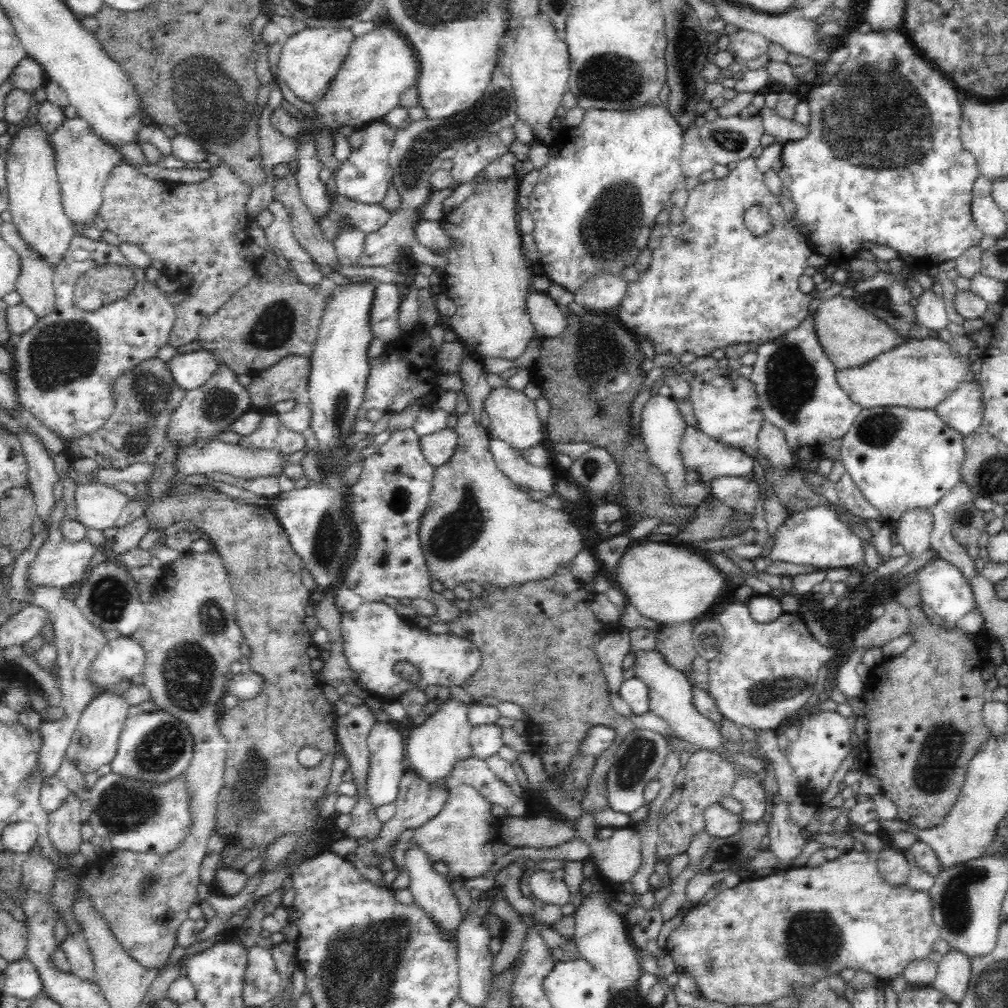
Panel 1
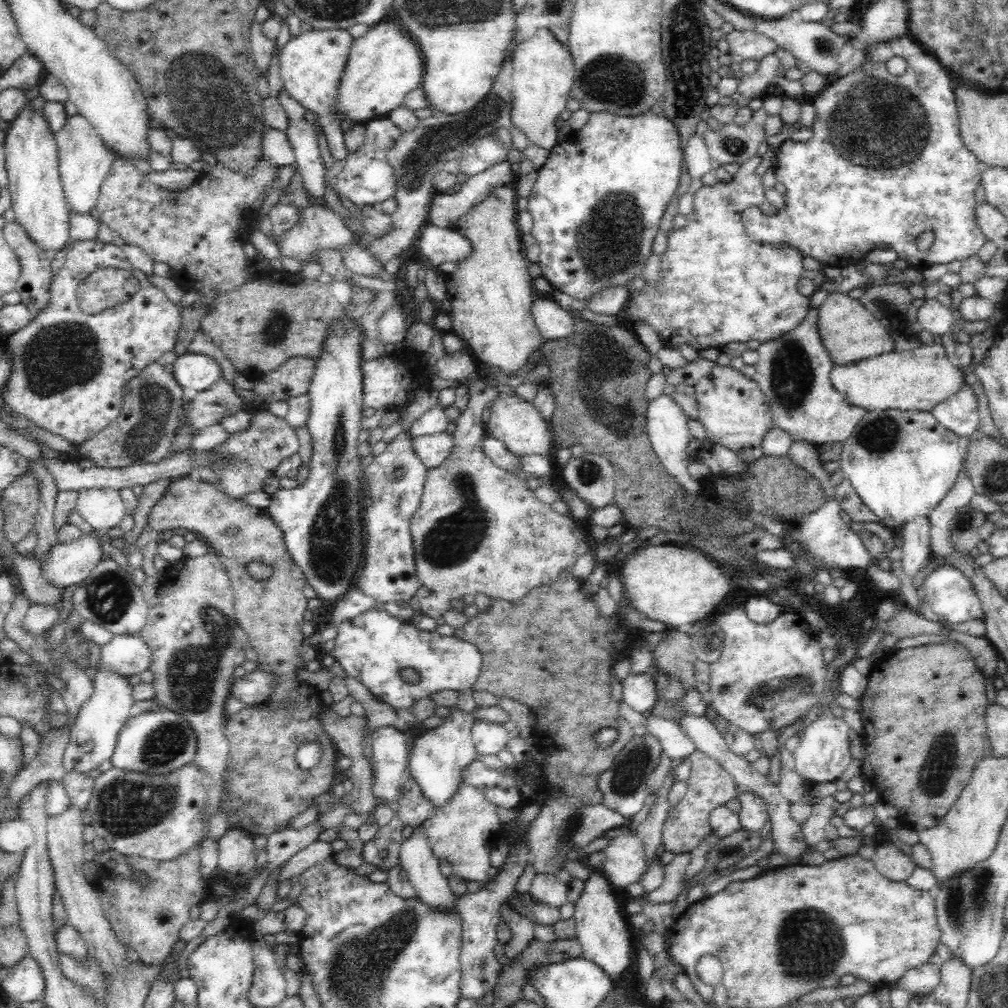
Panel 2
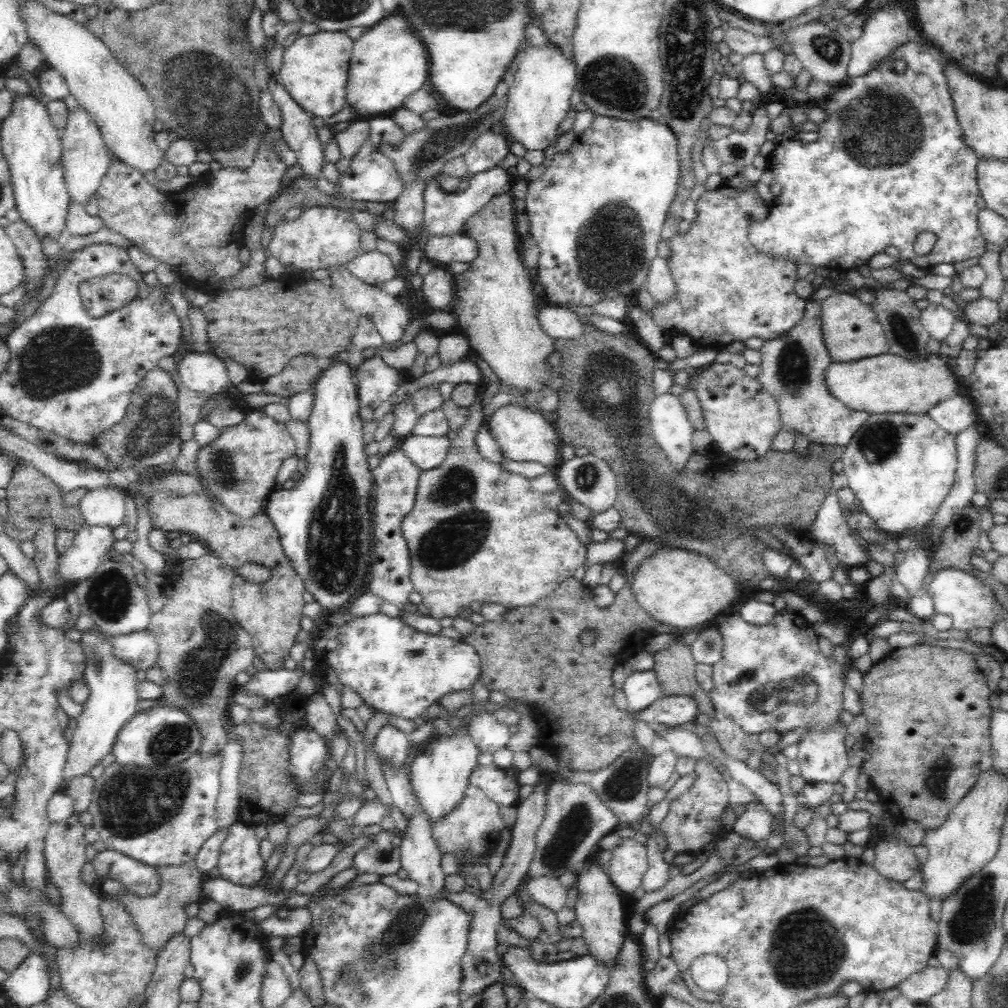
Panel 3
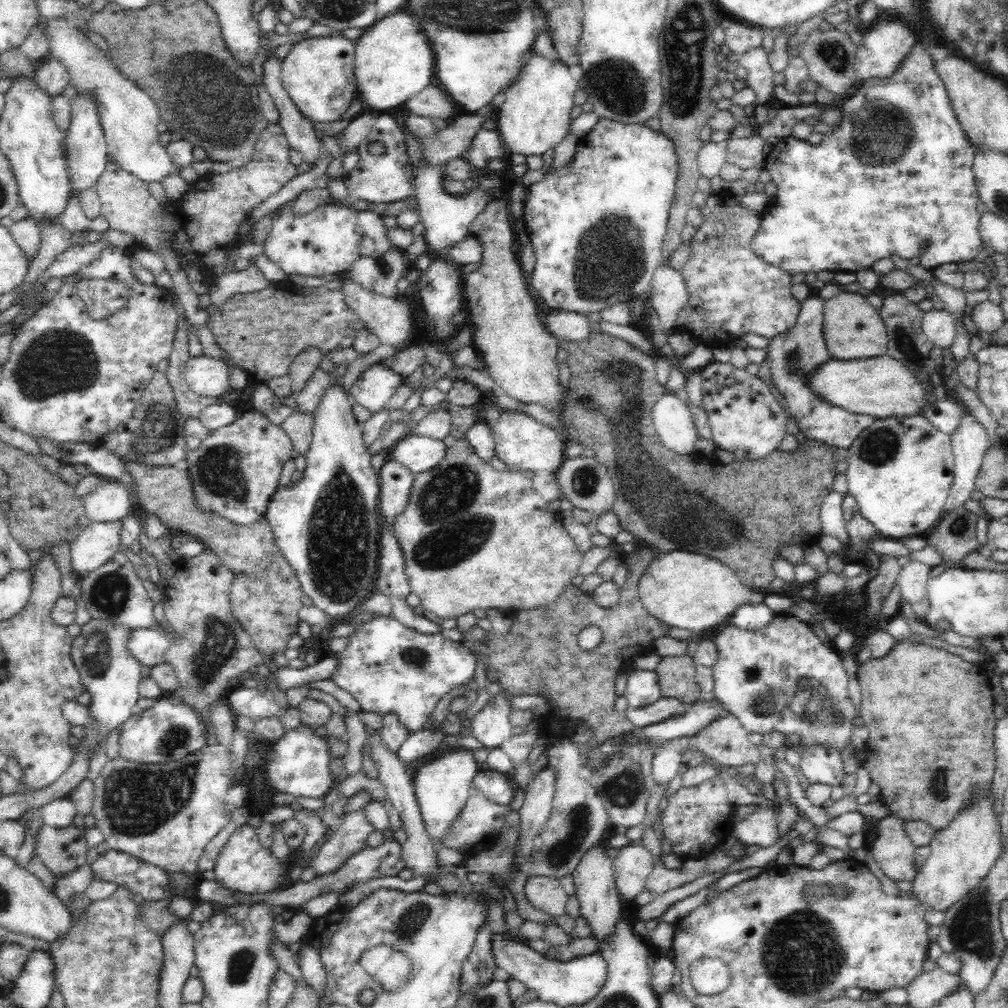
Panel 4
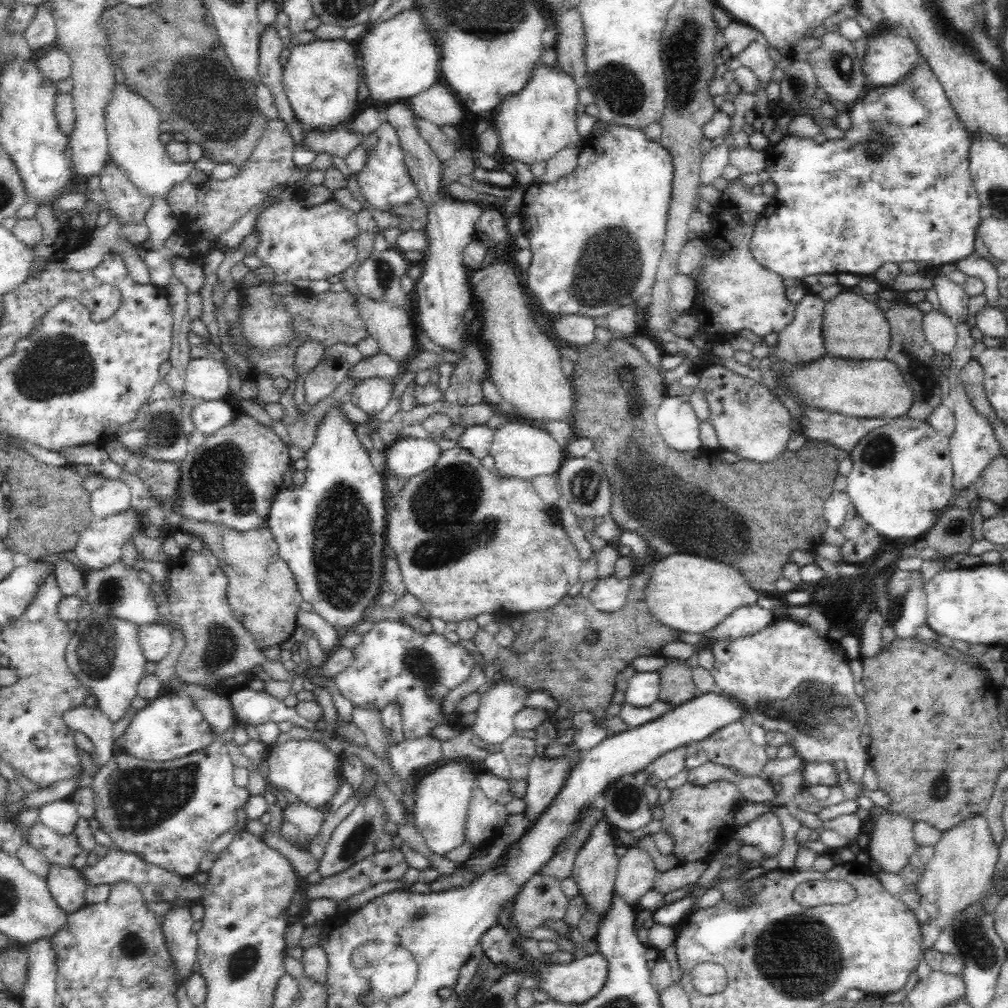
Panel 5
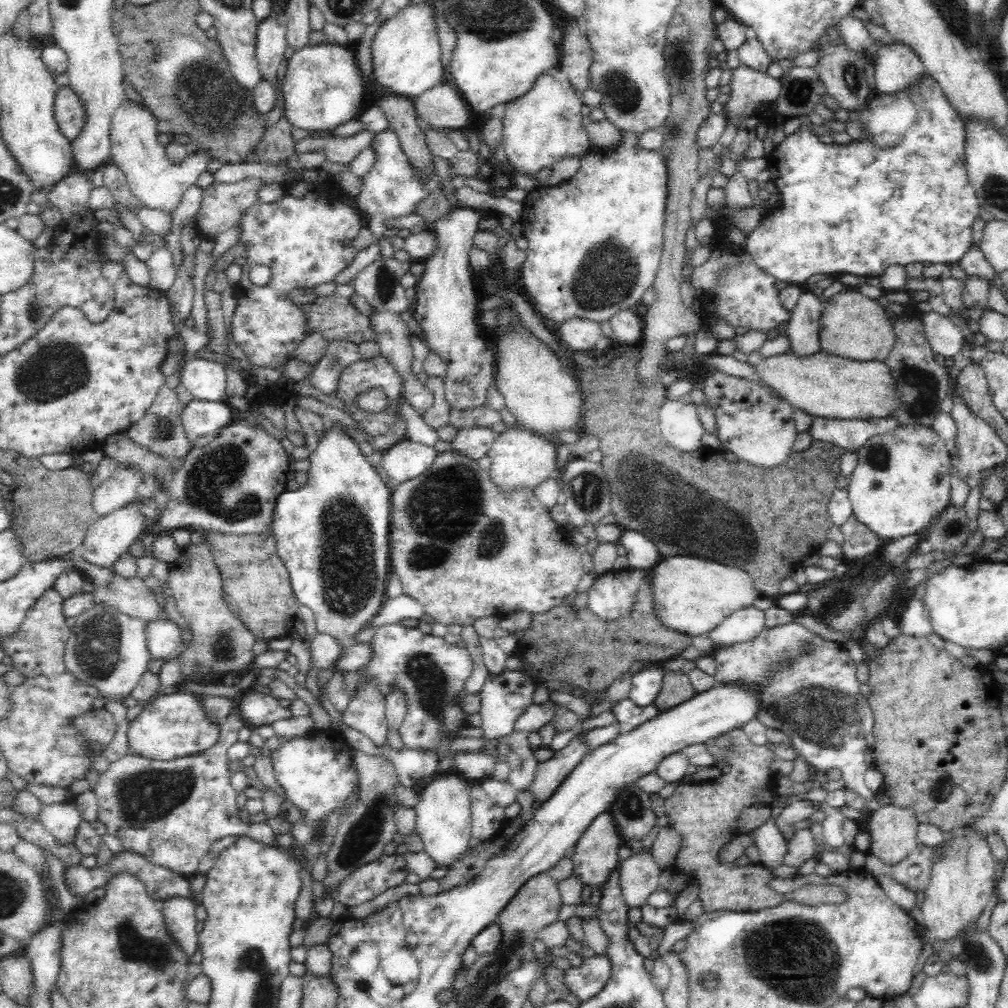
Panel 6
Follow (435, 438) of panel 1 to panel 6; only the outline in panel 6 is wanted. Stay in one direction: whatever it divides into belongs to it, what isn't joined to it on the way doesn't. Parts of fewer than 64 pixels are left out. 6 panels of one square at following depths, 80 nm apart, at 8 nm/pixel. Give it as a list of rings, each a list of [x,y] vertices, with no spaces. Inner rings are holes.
[[[405,438],[383,451],[383,455],[380,466],[395,487],[429,470],[436,460],[437,452],[430,446]]]

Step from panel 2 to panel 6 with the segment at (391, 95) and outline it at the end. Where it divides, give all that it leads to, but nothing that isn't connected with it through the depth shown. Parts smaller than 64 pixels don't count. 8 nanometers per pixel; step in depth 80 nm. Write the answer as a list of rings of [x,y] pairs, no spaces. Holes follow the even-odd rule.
[[[430,4],[410,5],[380,26],[372,42],[374,83],[380,93],[389,93],[413,99],[447,78],[441,63],[441,46],[434,8]]]

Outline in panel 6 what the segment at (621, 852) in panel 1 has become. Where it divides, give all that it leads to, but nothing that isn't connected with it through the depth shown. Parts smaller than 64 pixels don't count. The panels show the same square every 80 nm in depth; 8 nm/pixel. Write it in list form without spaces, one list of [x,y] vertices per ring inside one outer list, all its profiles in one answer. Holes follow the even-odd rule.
[[[650,852],[632,853],[629,858],[619,861],[619,883],[624,903],[629,908],[642,908],[647,903],[648,896],[659,889],[661,871]]]

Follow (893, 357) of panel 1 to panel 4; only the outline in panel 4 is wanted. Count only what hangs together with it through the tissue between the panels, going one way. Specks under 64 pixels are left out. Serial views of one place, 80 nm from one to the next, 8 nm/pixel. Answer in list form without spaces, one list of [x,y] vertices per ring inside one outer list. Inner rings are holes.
[[[875,356],[865,359],[838,360],[830,358],[806,376],[808,387],[820,395],[828,405],[876,419],[891,416],[914,416],[924,408],[924,387],[908,368],[892,357]]]

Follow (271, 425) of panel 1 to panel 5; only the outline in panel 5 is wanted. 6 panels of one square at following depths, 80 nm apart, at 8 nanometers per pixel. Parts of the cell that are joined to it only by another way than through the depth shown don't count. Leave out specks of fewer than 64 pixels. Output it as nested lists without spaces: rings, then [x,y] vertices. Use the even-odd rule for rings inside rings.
[[[245,412],[237,413],[235,419],[206,436],[206,441],[198,448],[190,448],[186,459],[179,463],[179,488],[175,504],[166,511],[166,523],[177,525],[184,520],[216,523],[240,532],[253,531],[265,526],[270,516],[274,496],[283,488],[283,477],[291,465],[289,448],[272,429],[258,424]]]

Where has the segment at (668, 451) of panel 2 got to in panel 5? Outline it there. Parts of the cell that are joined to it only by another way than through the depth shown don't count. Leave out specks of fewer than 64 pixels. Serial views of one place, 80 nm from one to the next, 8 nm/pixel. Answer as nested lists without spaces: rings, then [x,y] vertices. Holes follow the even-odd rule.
[[[668,395],[657,408],[655,421],[661,437],[671,449],[683,453],[702,449],[700,420],[689,401]]]

